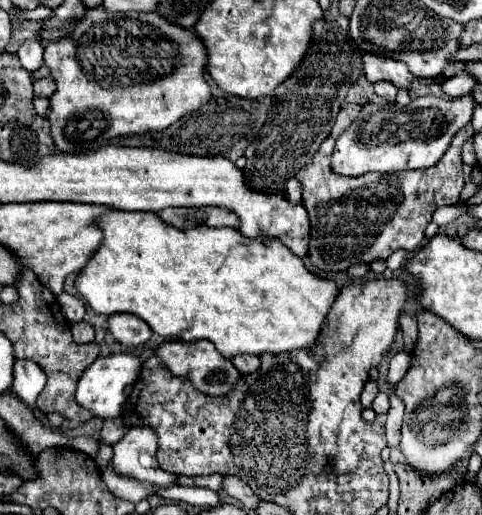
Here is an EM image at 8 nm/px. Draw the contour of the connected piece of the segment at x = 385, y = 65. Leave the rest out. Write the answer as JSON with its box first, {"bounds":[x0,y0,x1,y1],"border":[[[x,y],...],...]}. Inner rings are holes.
{"bounds":[363,53,413,89],"border":[[[371,53],[363,55],[363,71],[367,81],[375,83],[375,81],[391,81],[395,87],[399,89],[409,89],[413,83],[413,75],[407,69],[407,65],[399,63],[399,61],[391,61],[385,57],[377,57]]]}

